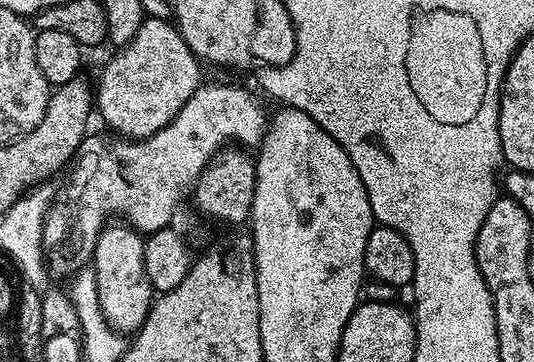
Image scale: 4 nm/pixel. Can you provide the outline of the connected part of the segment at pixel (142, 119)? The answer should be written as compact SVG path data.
M144 19L143 25L137 30L129 43L122 45L119 52L103 68L97 84L97 112L103 115L103 120L108 124L112 133L129 140L143 140L146 136L157 134L189 102L201 83L199 68L201 62L189 50L185 38L181 38L178 27L170 19Z

